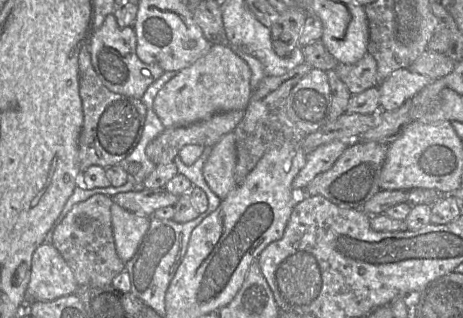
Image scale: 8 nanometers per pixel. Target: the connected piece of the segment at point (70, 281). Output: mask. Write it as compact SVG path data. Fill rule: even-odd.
M43 243L32 256L31 275L26 292L36 301L52 301L76 292L74 273L59 251Z

